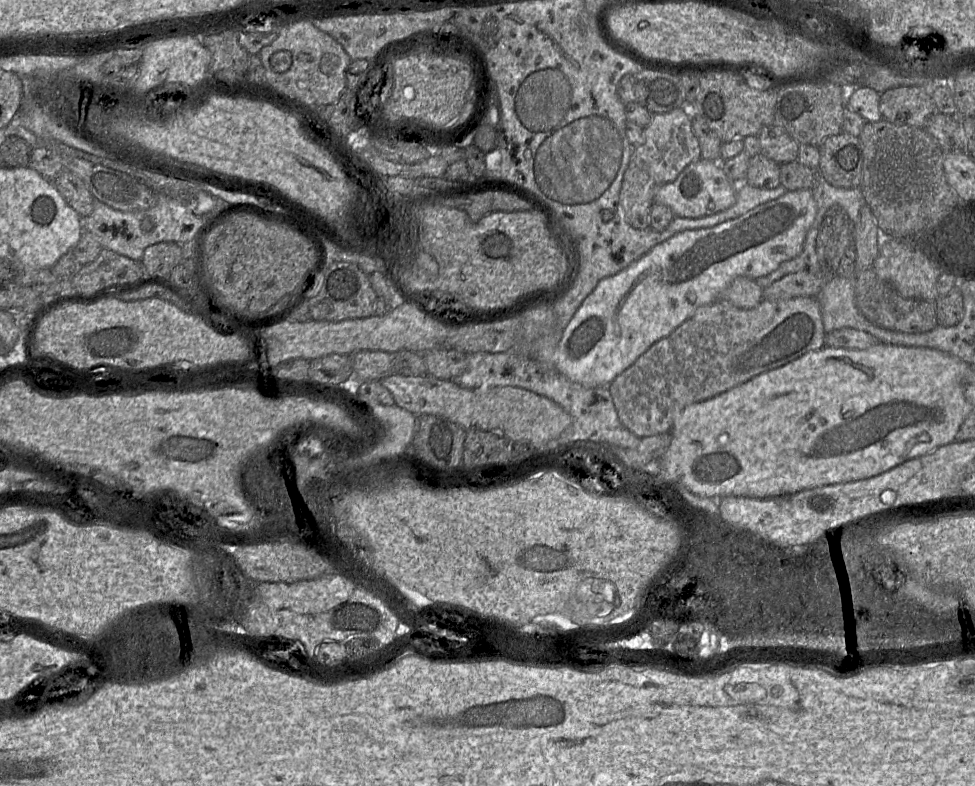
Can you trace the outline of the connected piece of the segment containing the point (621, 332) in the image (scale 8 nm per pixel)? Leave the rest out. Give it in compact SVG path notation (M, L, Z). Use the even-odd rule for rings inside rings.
M810 189L787 191L781 197L758 205L747 213L711 228L686 230L668 240L657 244L649 252L631 263L617 274L598 282L594 290L582 302L570 322L565 327L561 340L554 353L554 368L568 380L584 387L609 386L610 383L628 367L630 367L654 343L670 335L676 328L689 319L701 306L711 304L720 299L720 294L739 276L757 279L776 270L782 262L798 256L804 245L808 230L812 226L817 213L817 204Z

